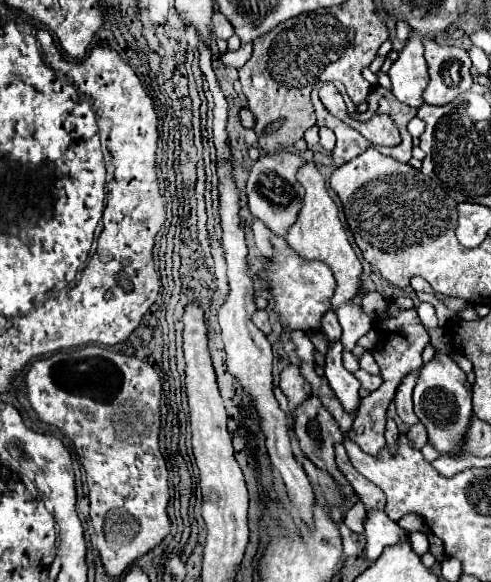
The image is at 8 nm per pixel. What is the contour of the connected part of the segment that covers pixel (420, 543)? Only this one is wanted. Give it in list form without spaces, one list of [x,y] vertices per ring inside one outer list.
[[[413,531],[413,533],[409,533],[409,541],[411,541],[411,547],[413,547],[413,551],[417,551],[417,555],[423,555],[423,553],[429,549],[427,535],[425,535],[425,533]]]

